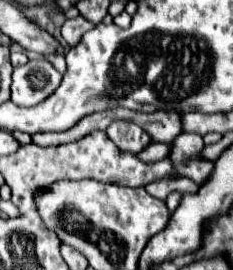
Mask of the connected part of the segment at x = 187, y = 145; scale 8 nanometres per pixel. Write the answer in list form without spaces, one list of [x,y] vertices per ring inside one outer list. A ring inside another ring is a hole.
[[[183,133],[171,143],[171,159],[177,171],[193,179],[197,185],[205,183],[213,171],[211,161],[203,161],[197,157],[201,149],[203,149],[203,137],[195,133]]]

